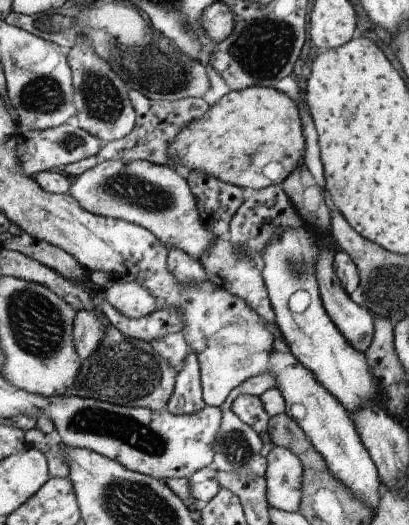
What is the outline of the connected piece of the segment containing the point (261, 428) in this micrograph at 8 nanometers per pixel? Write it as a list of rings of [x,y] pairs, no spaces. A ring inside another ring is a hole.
[[[240,394],[232,402],[232,411],[249,426],[252,426],[264,438],[262,455],[266,457],[273,446],[268,440],[268,420],[270,416],[265,412],[262,400],[258,394]]]

